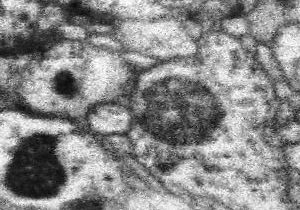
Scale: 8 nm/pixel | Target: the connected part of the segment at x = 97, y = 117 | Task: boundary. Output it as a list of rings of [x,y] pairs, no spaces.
[[[116,101],[93,108],[84,120],[89,120],[85,122],[85,128],[89,128],[92,133],[101,138],[106,135],[124,136],[131,130],[135,115],[125,102]]]

